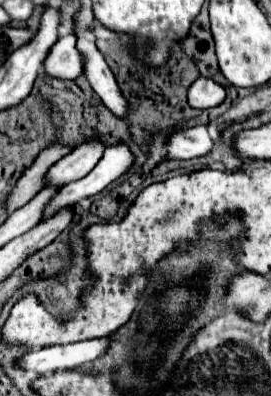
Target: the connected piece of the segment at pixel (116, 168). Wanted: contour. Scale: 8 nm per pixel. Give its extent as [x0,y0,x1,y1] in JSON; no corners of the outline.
[43,143,135,219]

